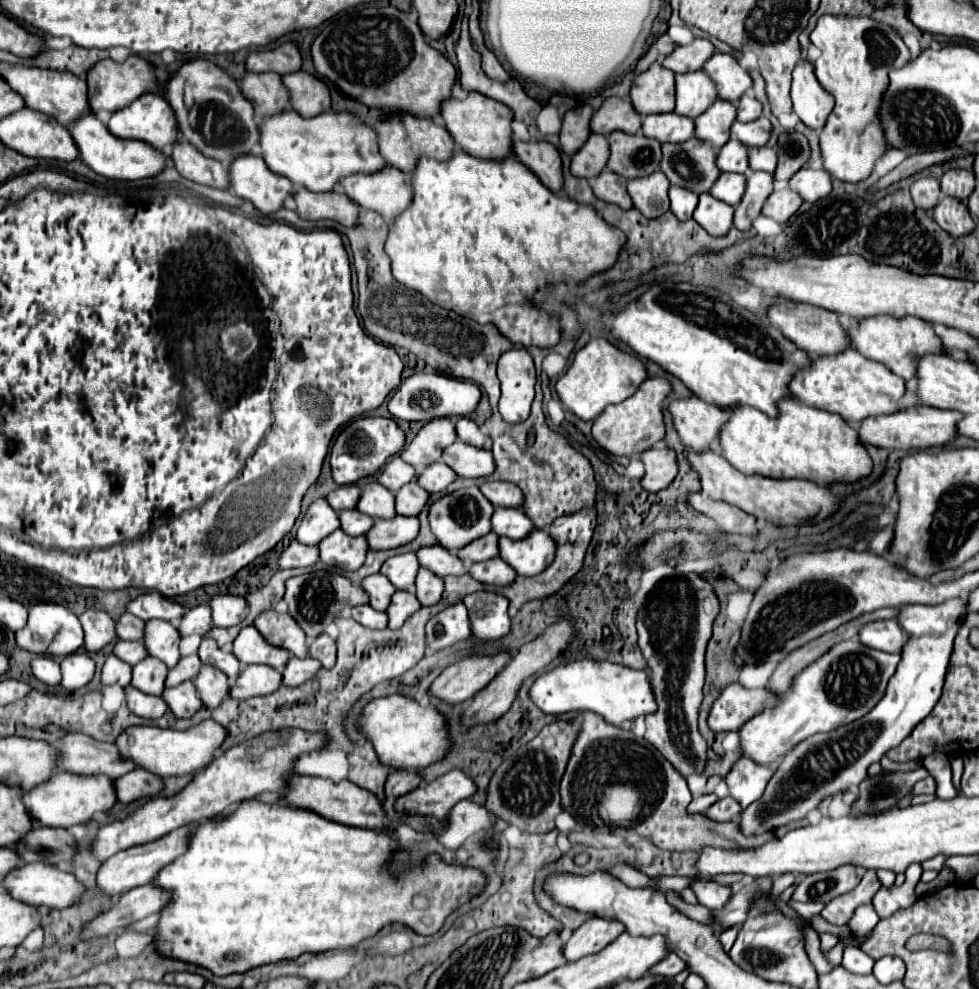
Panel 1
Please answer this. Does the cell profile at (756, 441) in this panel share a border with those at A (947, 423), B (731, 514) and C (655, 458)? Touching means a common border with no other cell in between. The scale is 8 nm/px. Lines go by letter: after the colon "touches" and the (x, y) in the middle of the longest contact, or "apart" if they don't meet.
A: touches (858, 437)
B: apart
C: apart

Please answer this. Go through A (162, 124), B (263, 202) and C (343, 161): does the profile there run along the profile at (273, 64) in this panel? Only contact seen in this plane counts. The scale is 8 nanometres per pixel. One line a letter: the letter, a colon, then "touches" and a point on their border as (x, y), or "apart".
A: apart
B: apart
C: apart

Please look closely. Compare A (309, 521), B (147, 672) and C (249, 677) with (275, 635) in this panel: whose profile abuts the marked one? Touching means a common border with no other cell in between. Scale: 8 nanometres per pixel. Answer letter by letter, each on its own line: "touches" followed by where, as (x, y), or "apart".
A: apart
B: apart
C: apart

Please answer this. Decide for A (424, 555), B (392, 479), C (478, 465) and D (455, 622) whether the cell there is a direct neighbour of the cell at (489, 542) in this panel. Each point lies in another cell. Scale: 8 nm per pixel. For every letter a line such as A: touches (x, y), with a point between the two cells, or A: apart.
A: touches (461, 559)
B: apart
C: apart
D: apart

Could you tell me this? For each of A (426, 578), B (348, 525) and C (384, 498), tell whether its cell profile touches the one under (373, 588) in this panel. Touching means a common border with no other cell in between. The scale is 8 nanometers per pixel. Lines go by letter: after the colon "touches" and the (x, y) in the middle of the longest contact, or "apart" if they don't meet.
A: apart
B: apart
C: apart

